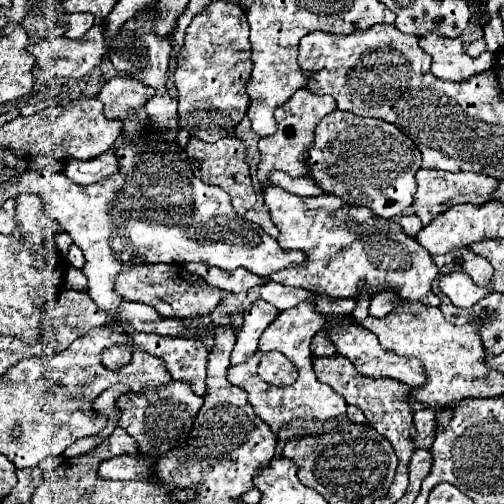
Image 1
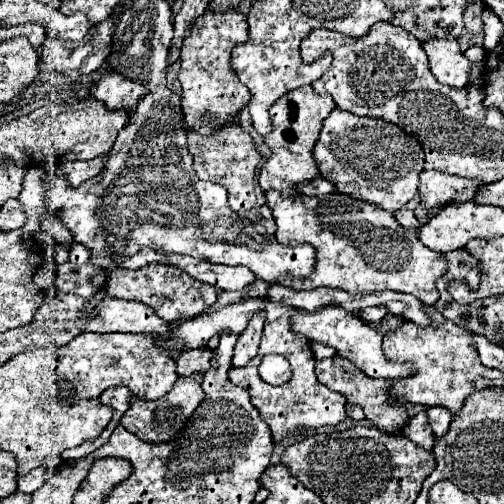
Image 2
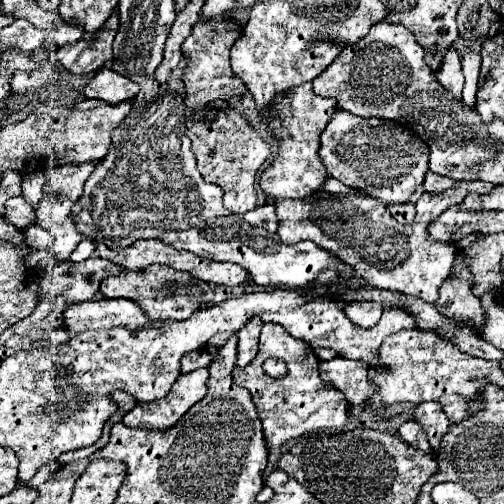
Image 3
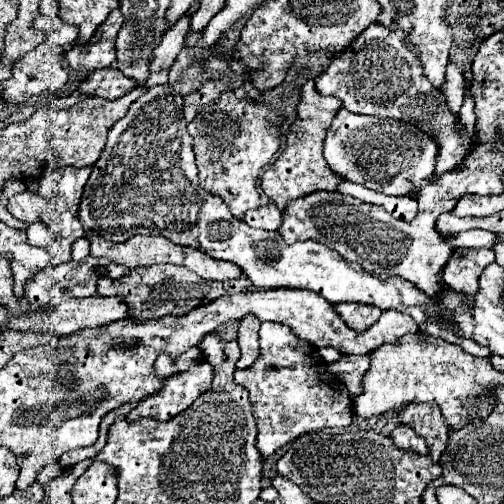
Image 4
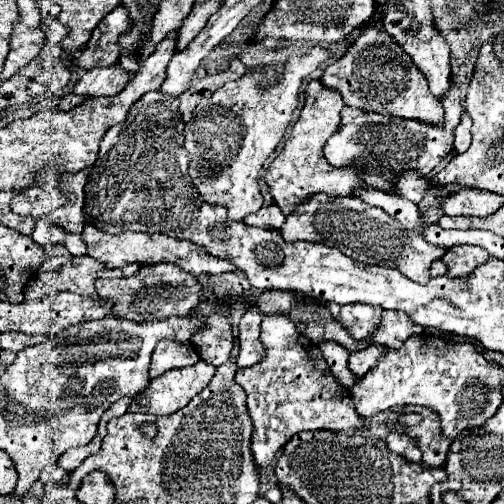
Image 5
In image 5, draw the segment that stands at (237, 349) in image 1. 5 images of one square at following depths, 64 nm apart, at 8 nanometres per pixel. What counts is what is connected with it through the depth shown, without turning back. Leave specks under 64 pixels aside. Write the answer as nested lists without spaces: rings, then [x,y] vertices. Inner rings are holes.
[[[250,308],[250,310],[246,310],[246,314],[242,316],[242,320],[238,324],[238,328],[240,328],[240,334],[238,334],[240,356],[236,360],[238,368],[252,366],[264,358],[264,348],[260,342],[260,322],[262,322],[260,312],[256,308]]]

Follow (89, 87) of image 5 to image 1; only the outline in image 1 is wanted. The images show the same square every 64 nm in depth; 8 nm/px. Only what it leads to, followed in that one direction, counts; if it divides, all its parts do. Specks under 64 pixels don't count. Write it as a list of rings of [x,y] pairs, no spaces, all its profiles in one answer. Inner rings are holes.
[[[112,78],[110,82],[106,82],[106,86],[102,88],[102,92],[98,94],[98,98],[104,102],[104,116],[108,120],[120,120],[122,122],[122,136],[126,138],[136,138],[140,136],[138,132],[146,132],[148,128],[148,114],[144,112],[144,104],[156,94],[154,88],[148,88],[146,84],[140,84],[138,80],[132,78]]]

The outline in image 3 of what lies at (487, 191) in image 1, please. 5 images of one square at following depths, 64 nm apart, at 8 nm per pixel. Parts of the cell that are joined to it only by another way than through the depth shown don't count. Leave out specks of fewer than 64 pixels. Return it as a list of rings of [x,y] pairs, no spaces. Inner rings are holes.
[[[426,172],[426,178],[424,178],[424,192],[428,194],[442,194],[450,188],[454,188],[458,182],[452,180],[452,178],[446,178],[446,176],[440,176],[440,174],[434,174],[434,172]]]

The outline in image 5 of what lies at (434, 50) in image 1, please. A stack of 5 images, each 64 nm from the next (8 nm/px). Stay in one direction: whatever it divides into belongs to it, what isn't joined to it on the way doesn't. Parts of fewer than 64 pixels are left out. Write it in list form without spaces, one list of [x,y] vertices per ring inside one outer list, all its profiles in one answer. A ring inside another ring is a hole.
[[[454,82],[444,96],[446,98],[442,100],[442,104],[446,110],[446,122],[442,126],[432,126],[418,120],[366,114],[346,106],[340,112],[338,130],[328,138],[324,146],[326,160],[334,168],[342,168],[342,166],[364,168],[360,178],[370,188],[382,192],[392,192],[392,184],[398,180],[402,172],[416,170],[420,176],[428,176],[440,164],[440,160],[452,150],[454,128],[460,124],[460,116],[462,116],[462,94]]]

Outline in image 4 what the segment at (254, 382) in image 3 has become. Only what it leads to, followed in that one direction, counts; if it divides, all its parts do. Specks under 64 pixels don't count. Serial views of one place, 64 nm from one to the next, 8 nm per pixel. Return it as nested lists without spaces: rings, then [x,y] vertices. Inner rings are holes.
[[[262,322],[260,356],[252,366],[236,370],[234,382],[242,384],[250,392],[258,424],[258,450],[264,458],[300,434],[318,432],[322,428],[346,428],[352,424],[354,406],[344,384],[328,376],[318,350],[306,340],[296,338],[284,324]]]

